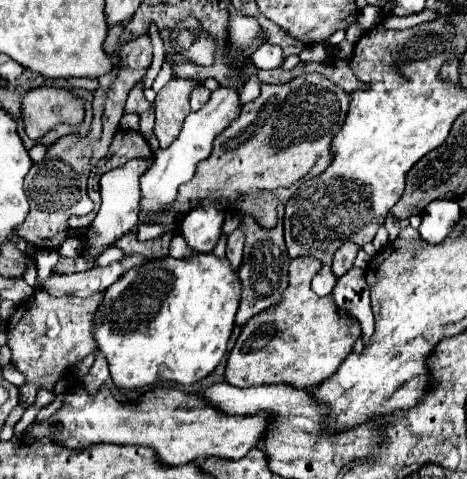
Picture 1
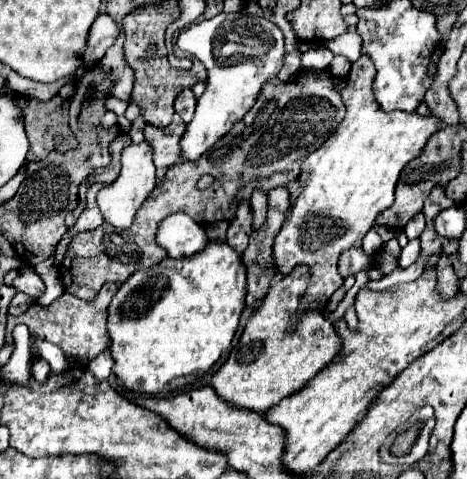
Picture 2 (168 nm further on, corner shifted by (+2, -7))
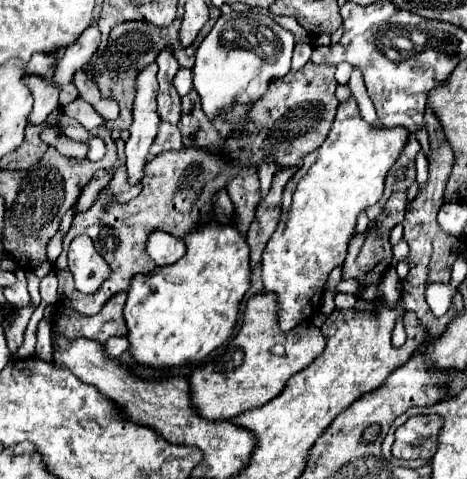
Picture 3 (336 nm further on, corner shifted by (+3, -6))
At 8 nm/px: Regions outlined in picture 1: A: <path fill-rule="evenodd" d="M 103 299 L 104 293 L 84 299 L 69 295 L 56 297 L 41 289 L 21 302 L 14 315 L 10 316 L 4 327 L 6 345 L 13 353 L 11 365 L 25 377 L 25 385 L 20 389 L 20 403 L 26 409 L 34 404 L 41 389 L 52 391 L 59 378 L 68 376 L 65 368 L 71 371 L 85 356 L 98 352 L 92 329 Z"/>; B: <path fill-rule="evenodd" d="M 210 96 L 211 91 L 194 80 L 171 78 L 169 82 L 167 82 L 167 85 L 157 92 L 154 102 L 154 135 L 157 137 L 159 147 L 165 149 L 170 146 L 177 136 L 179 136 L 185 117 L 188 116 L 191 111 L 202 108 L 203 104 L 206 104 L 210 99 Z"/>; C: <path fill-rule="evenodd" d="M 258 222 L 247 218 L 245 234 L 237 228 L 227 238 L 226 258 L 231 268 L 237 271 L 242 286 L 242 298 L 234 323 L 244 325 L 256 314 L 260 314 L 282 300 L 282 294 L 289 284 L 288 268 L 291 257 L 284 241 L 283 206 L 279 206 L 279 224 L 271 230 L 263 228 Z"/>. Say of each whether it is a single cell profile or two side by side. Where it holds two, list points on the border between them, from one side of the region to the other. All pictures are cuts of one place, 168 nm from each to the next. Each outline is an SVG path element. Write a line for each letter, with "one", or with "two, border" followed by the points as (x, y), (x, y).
A: one
B: two, border (198, 83), (189, 94), (189, 107), (191, 110)
C: two, border (245, 234), (243, 252), (237, 271)

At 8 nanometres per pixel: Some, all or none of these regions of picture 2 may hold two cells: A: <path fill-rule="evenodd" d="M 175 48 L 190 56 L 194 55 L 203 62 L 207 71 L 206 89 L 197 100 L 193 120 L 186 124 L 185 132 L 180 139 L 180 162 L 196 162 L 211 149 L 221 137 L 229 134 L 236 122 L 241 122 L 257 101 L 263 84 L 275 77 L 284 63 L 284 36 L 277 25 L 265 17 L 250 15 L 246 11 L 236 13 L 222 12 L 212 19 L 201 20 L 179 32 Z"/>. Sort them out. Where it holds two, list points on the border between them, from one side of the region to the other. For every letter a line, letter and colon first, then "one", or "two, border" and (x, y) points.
A: one

